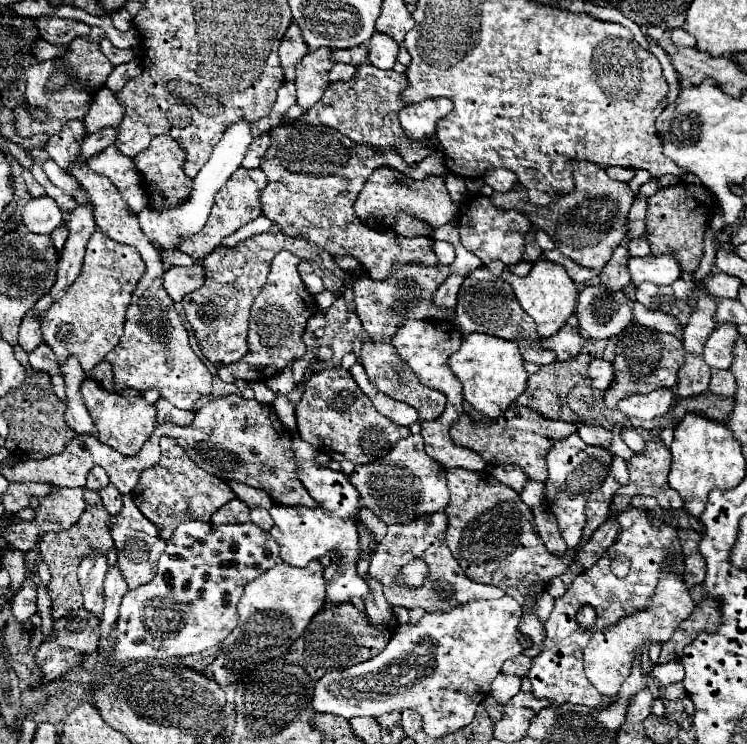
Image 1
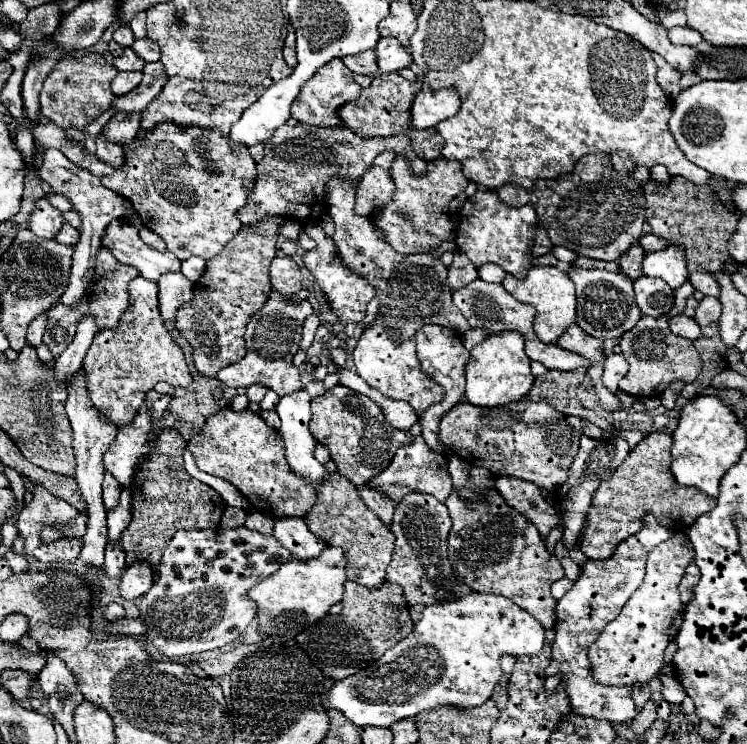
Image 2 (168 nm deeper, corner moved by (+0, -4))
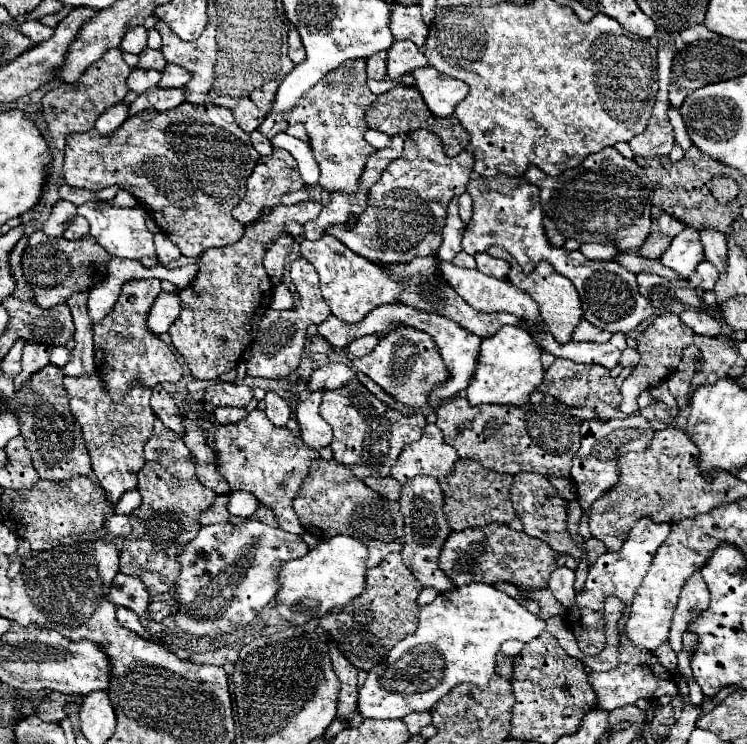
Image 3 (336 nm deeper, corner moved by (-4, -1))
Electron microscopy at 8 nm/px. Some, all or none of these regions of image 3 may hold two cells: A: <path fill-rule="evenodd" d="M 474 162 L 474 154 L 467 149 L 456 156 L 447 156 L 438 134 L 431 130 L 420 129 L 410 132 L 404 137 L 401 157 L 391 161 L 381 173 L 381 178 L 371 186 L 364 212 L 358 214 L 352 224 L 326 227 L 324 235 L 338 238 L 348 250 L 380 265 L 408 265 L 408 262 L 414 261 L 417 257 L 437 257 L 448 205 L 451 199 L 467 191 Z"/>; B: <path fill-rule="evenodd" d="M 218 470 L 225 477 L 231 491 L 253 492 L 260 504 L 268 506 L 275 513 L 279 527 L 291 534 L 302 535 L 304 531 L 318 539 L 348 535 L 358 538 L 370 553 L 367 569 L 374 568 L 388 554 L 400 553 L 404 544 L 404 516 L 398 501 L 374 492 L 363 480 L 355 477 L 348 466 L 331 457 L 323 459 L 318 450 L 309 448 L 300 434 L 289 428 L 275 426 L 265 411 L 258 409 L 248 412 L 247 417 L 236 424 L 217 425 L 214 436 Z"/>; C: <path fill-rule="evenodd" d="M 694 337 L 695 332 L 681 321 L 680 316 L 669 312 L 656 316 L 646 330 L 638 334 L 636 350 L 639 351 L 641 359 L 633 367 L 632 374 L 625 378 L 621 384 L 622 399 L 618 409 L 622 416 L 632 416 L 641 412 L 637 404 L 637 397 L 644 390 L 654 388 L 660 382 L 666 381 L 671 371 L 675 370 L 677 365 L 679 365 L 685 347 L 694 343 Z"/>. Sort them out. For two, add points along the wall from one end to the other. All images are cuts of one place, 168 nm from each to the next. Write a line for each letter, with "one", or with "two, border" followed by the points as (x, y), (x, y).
A: one
B: two, border (319, 457), (317, 456), (308, 466), (306, 476), (293, 499), (294, 513), (304, 530)
C: one

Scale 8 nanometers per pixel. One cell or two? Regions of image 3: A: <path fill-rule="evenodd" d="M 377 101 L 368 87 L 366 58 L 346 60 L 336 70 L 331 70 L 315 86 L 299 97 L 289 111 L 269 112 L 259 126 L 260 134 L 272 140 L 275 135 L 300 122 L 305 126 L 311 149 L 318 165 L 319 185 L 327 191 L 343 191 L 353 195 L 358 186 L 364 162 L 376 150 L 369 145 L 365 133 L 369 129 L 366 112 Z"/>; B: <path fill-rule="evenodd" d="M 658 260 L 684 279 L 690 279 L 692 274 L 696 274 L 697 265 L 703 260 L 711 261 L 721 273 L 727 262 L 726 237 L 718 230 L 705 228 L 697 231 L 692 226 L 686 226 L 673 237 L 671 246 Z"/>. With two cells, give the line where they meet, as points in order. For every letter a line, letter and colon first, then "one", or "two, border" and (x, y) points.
A: one
B: two, border (700, 231), (699, 238), (703, 248), (704, 259)

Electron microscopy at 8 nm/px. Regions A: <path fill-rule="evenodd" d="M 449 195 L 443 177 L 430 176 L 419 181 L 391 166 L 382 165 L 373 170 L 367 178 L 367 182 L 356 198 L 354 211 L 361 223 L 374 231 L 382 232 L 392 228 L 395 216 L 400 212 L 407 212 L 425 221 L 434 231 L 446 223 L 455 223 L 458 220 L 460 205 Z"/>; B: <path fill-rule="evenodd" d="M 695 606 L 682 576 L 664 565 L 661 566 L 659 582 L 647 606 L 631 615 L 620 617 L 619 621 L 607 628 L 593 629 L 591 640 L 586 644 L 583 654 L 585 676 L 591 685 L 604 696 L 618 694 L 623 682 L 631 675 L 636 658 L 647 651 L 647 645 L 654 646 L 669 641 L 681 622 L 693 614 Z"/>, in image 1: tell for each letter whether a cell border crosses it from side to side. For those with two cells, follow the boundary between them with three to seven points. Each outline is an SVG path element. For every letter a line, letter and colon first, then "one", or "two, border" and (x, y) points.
A: one
B: one

